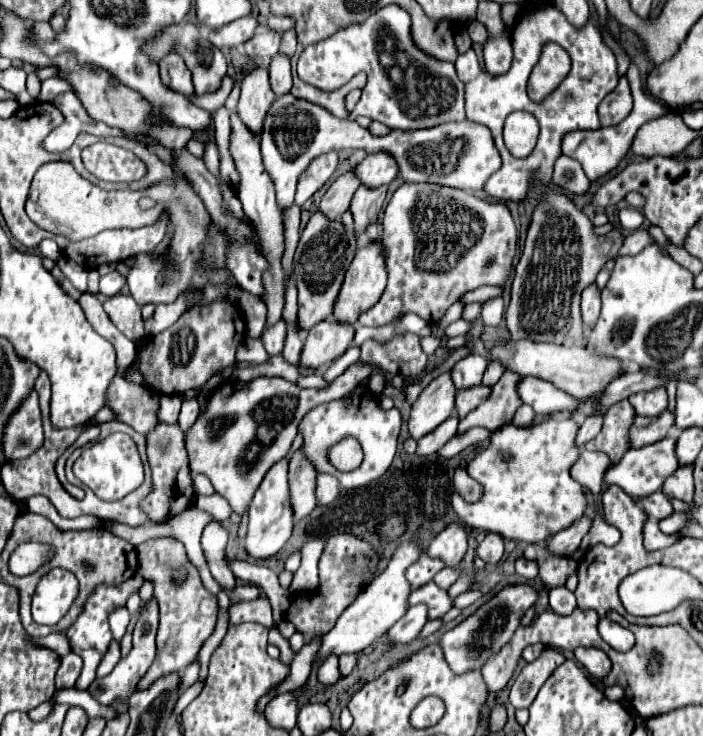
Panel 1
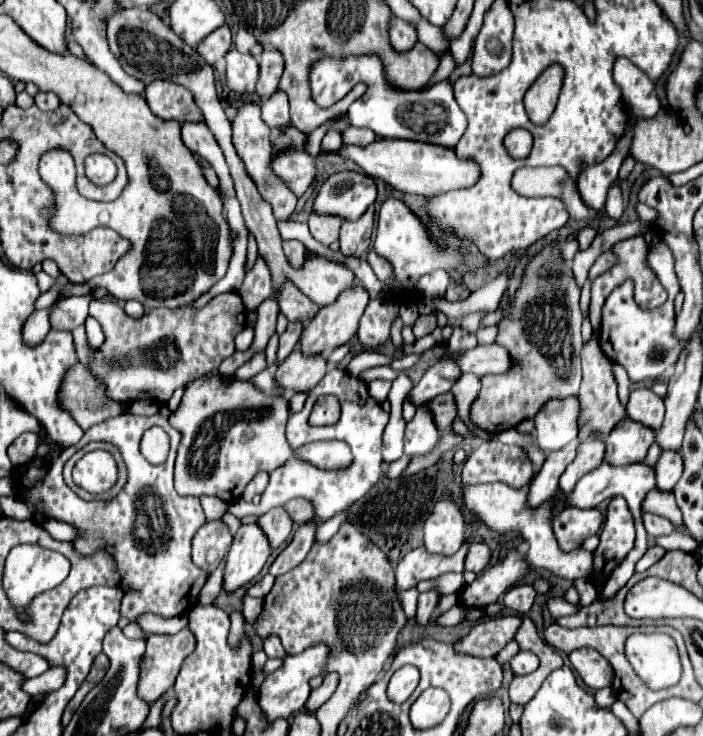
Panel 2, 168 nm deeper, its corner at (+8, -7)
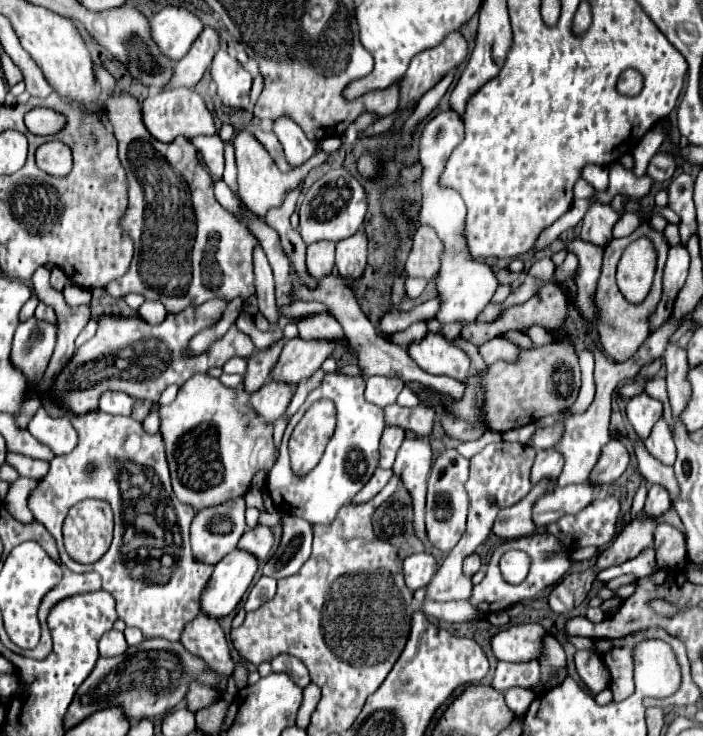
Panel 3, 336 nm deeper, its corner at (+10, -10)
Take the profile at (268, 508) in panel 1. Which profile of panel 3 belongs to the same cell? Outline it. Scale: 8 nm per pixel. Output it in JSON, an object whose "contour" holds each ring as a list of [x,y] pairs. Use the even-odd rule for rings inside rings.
{"contour":[[[238,549],[228,553],[214,567],[214,573],[200,599],[200,611],[212,619],[230,615],[250,587],[256,569],[258,561],[250,553]]]}

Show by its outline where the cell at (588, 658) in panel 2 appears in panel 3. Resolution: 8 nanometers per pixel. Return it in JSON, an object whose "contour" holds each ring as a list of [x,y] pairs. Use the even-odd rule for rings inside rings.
{"contour":[[[580,649],[576,653],[576,669],[580,679],[586,683],[586,687],[596,695],[602,689],[610,685],[610,673],[606,665],[602,663],[602,657],[596,651],[590,649]]]}

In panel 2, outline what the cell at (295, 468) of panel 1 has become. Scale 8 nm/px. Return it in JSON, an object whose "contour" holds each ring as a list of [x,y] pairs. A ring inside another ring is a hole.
{"contour":[[[284,506],[268,510],[264,516],[258,518],[258,524],[264,530],[264,534],[268,536],[272,548],[278,548],[292,532],[292,518],[288,516]]]}

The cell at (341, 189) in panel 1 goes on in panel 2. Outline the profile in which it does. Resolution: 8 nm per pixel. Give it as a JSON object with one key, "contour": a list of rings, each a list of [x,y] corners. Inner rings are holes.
{"contour":[[[312,212],[308,226],[310,226],[312,236],[326,246],[330,246],[332,242],[338,240],[338,232],[340,232],[340,218],[338,216],[316,216],[316,212]]]}

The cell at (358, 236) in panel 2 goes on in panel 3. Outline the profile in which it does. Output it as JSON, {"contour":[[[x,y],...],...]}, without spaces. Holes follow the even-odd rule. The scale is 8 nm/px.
{"contour":[[[360,229],[356,235],[336,243],[336,269],[344,279],[356,281],[366,267],[366,235]]]}

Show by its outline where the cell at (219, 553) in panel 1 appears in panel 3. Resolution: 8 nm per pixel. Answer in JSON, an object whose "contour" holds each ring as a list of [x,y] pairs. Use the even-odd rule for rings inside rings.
{"contour":[[[244,497],[228,499],[226,503],[220,503],[220,505],[214,505],[214,507],[204,507],[202,511],[198,511],[198,513],[194,515],[192,529],[190,529],[194,557],[198,557],[198,561],[202,561],[202,563],[216,565],[224,555],[228,555],[230,551],[234,551],[238,539],[240,539],[240,537],[244,535],[244,531],[246,531],[244,511],[246,511]]]}

